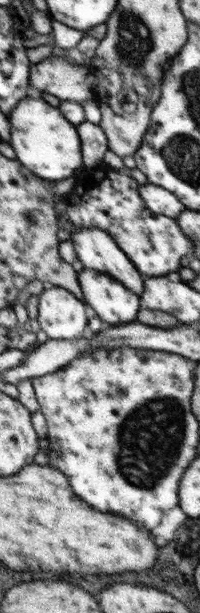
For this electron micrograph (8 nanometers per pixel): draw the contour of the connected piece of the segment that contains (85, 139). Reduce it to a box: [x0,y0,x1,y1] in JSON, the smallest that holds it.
[77,122,109,169]

